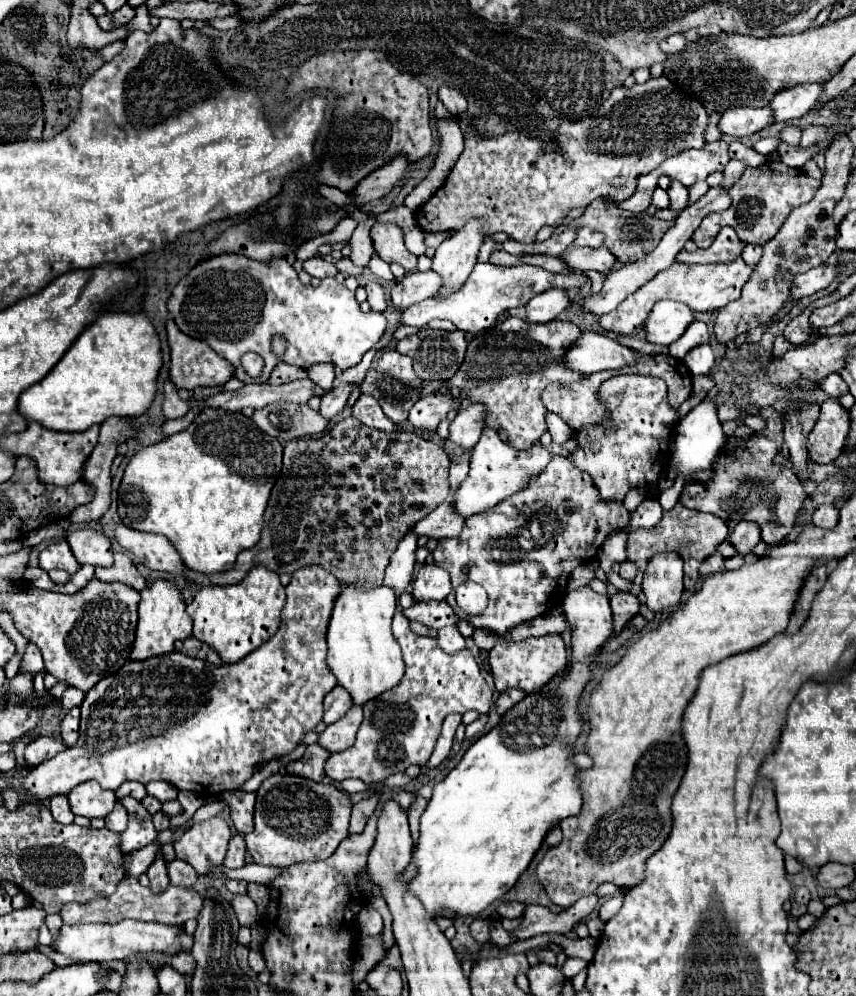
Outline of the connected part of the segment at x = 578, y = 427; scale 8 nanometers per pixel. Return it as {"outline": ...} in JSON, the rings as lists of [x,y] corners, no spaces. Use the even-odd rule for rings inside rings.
{"outline":[[[605,370],[589,374],[571,386],[551,384],[543,392],[543,404],[549,412],[561,416],[573,432],[583,432],[587,426],[601,426],[609,418],[609,412],[597,392],[601,382],[613,378],[615,374],[617,370]]]}

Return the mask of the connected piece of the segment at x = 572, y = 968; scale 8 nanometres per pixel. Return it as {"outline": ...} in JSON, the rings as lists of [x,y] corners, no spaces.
{"outline":[[[567,958],[567,962],[563,964],[563,974],[565,974],[565,978],[573,978],[577,972],[581,972],[581,970],[585,970],[589,966],[589,962],[587,960],[583,960],[583,958]]]}

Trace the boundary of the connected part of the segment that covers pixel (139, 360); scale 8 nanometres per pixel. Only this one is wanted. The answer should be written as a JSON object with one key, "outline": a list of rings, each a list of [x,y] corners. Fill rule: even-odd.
{"outline":[[[103,314],[75,338],[69,350],[43,380],[33,384],[19,396],[17,412],[27,422],[39,422],[43,426],[49,426],[49,430],[59,432],[83,432],[93,424],[101,424],[109,416],[141,416],[155,396],[161,364],[159,338],[145,314]]]}

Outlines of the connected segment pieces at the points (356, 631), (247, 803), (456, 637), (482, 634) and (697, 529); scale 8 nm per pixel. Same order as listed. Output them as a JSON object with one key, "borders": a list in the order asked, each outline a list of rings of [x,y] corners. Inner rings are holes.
{"borders":[[[[341,582],[341,592],[335,598],[327,628],[327,664],[337,676],[337,682],[351,694],[355,704],[365,704],[385,690],[391,690],[405,674],[401,648],[391,632],[395,606],[397,602],[393,590],[383,584],[367,588],[355,582]]],[[[227,790],[221,794],[231,808],[231,818],[239,834],[249,834],[253,830],[253,806],[255,806],[255,792],[243,790]]],[[[457,626],[441,628],[437,634],[437,642],[439,642],[439,648],[447,654],[453,654],[453,652],[465,648],[465,638],[459,634]]],[[[479,628],[473,632],[471,638],[473,638],[473,642],[475,642],[479,648],[483,648],[483,650],[491,650],[491,646],[499,640],[499,638],[493,636],[491,632],[487,632],[487,630],[479,630]]],[[[677,502],[671,510],[663,512],[661,522],[651,528],[651,530],[635,530],[629,532],[629,540],[627,540],[627,558],[631,562],[637,564],[637,568],[643,572],[649,564],[649,560],[657,554],[657,552],[675,552],[683,558],[685,562],[685,590],[693,592],[699,584],[699,566],[705,562],[707,556],[711,556],[717,546],[727,540],[729,536],[729,528],[727,522],[723,522],[719,516],[715,514],[707,514],[701,510],[691,510],[687,506],[683,506],[681,502]]]]}

